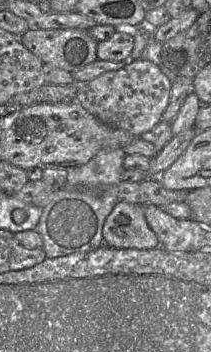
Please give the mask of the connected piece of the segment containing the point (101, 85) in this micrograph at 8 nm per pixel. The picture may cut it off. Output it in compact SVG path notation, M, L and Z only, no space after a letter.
M128 60L119 70L105 72L89 82L78 84L76 101L103 123L138 137L162 121L171 84L172 81L153 62Z

